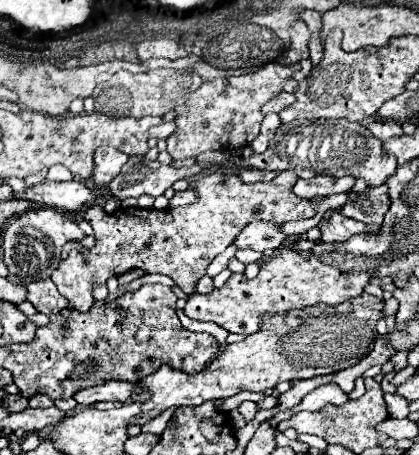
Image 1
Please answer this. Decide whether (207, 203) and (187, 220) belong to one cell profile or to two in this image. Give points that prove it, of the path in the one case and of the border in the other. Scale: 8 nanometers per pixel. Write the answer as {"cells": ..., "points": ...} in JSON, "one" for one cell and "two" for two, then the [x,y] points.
{"cells":"one","points":[[197,209]]}

